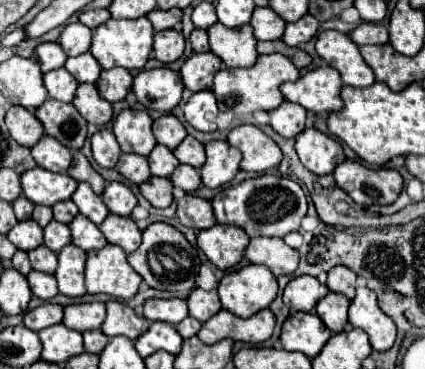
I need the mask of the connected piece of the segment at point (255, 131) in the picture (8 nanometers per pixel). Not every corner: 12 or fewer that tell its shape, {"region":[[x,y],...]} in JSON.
{"region":[[237,126],[227,142],[241,150],[241,170],[281,162],[279,146],[257,126]]}

